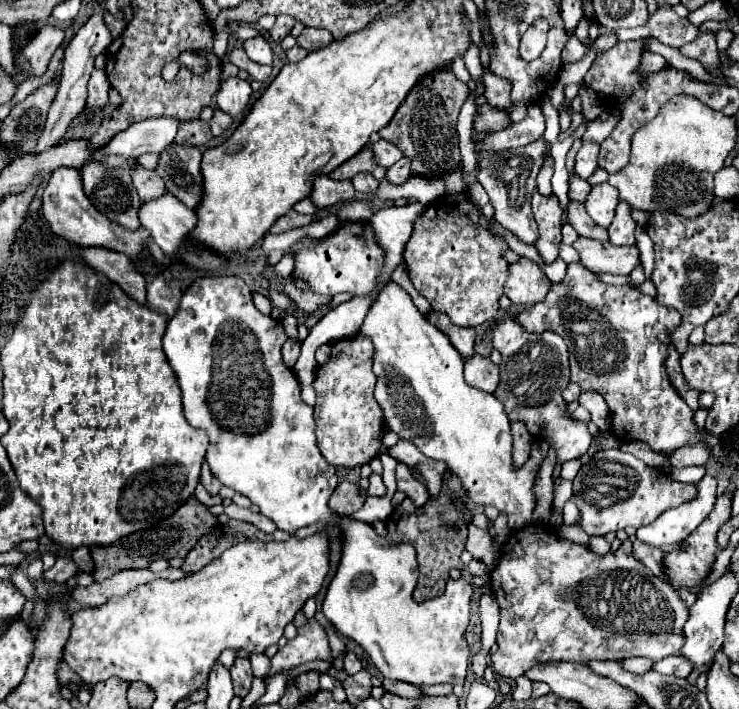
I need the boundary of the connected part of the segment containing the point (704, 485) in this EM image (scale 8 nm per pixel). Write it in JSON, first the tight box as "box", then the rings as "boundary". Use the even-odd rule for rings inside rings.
{"box":[636,475,716,547],"boundary":[[[704,475],[698,483],[698,497],[668,509],[662,513],[652,525],[640,527],[636,537],[652,547],[666,547],[672,543],[684,541],[712,511],[716,501],[716,479],[712,475]]]}

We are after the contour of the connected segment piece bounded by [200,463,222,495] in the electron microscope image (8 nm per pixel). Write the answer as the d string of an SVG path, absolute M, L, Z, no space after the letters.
M204 463L202 465L202 473L200 473L200 481L202 481L202 485L208 489L208 493L210 495L216 495L218 491L220 491L220 487L222 487L222 483L212 475L212 471L210 471L210 467Z

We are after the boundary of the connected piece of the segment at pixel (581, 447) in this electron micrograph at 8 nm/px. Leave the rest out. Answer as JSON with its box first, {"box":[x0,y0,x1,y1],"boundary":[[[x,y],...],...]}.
{"box":[494,321,592,463],"boundary":[[[504,321],[494,331],[494,349],[500,351],[500,385],[494,397],[504,405],[510,421],[524,421],[532,437],[542,437],[556,451],[558,463],[576,459],[588,451],[592,435],[582,421],[572,419],[562,391],[570,383],[568,347],[558,333],[528,333],[516,321]]]}

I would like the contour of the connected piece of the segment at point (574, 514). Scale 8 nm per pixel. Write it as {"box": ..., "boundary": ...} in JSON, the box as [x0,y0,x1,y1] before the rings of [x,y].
{"box":[563,499,580,525],"boundary":[[[568,499],[563,507],[563,523],[566,523],[566,525],[576,523],[578,517],[580,517],[580,513],[578,513],[578,507],[576,507],[574,499]]]}

